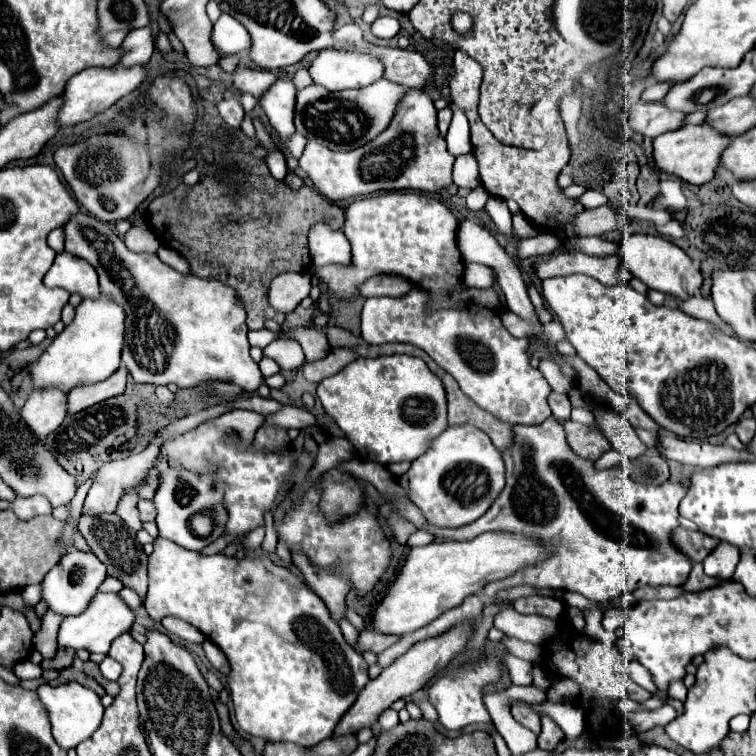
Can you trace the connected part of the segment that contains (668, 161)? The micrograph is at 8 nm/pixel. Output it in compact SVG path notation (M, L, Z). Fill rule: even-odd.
M691 124L685 128L673 130L673 132L665 132L663 136L657 136L653 140L655 162L661 170L665 170L685 182L705 184L715 176L715 172L719 168L719 156L723 154L723 148L727 146L727 142L731 142L731 138L723 136L709 124L695 124L695 126Z

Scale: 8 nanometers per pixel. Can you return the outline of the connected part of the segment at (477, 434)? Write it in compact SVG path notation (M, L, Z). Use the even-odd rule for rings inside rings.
M459 424L449 426L431 442L425 454L413 460L409 472L401 478L401 484L431 526L457 528L475 522L491 508L505 486L505 464L501 452L483 430L471 424Z

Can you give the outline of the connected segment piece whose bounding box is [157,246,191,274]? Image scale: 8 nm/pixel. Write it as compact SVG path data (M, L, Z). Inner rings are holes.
M161 246L159 252L157 252L157 256L159 256L165 264L169 264L173 270L177 270L177 272L181 272L181 274L191 274L189 262L187 262L177 250L167 248L167 246Z

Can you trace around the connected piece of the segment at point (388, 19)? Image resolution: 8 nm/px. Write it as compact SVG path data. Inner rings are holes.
M379 16L370 27L371 32L375 36L387 36L387 38L395 36L399 32L399 28L401 28L399 26L399 20L393 18L393 16Z

